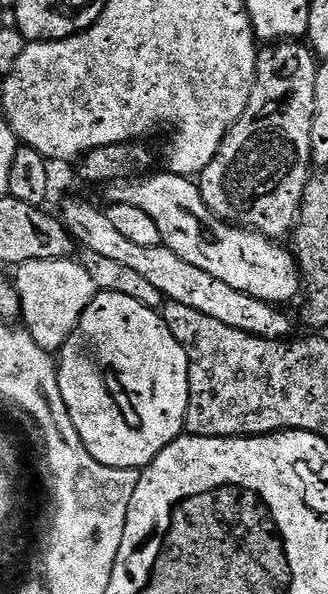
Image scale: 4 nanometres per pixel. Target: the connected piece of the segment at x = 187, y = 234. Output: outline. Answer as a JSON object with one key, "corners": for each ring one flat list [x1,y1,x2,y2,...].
{"corners":[[163,173,113,182,106,190,107,201,142,208,142,212,158,224,161,243,168,246,170,252,182,256,186,264,194,264,194,268,210,272,210,276,222,280,222,284,230,284,230,288,238,288,238,292,246,292,246,296,284,304,280,302,294,301,300,290,302,294,302,275,291,249,279,250,273,239,265,238,254,230,245,230,243,226,223,222,210,212,206,200,202,200,199,185,192,178]]}

